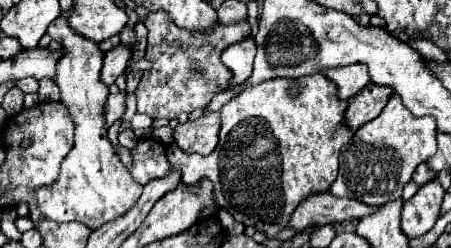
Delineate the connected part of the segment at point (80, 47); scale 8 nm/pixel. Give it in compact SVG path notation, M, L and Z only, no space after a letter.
M59 16L47 30L53 40L61 40L65 48L63 58L57 64L57 86L61 88L61 102L67 106L71 120L75 124L75 146L65 156L59 180L53 186L37 190L37 202L41 212L55 222L73 222L75 208L77 220L83 222L91 231L97 230L105 222L121 216L129 210L141 196L143 186L133 180L131 172L121 164L117 148L107 136L105 124L105 102L109 96L107 84L101 82L103 52L99 46L79 34L73 34L67 26L67 16Z

